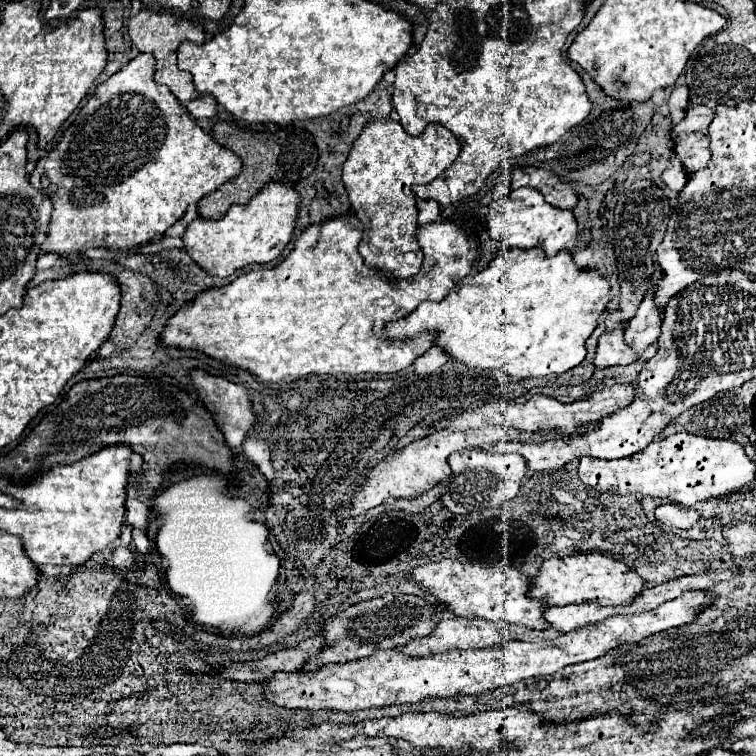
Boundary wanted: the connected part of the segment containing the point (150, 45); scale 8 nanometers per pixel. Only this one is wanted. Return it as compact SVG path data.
M142 10L140 14L132 16L128 20L128 36L132 40L132 46L136 46L140 52L150 52L156 58L156 72L154 72L154 80L158 84L164 84L170 88L170 92L180 100L180 104L190 112L192 118L200 120L200 118L214 118L216 116L216 100L210 94L200 94L194 90L192 84L192 76L188 72L178 70L176 66L176 50L182 42L194 42L194 44L202 44L204 40L204 32L190 22L184 16L178 14L158 14L158 12L150 12L150 10Z

